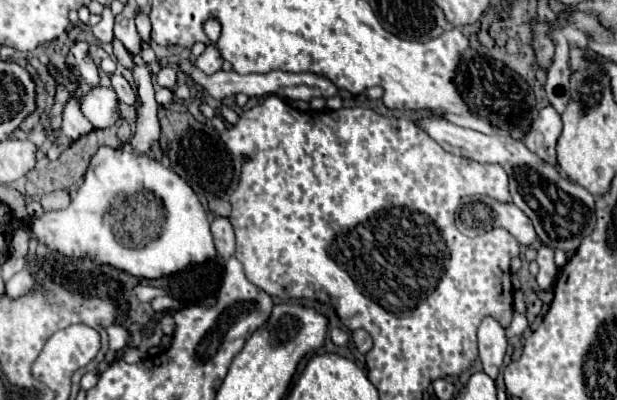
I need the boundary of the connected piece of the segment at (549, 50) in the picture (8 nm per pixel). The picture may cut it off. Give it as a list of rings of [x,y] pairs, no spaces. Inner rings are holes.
[[[533,22],[533,32],[535,32],[535,54],[537,54],[537,62],[539,66],[545,70],[551,64],[553,58],[553,42],[549,38],[549,26],[543,22]]]

